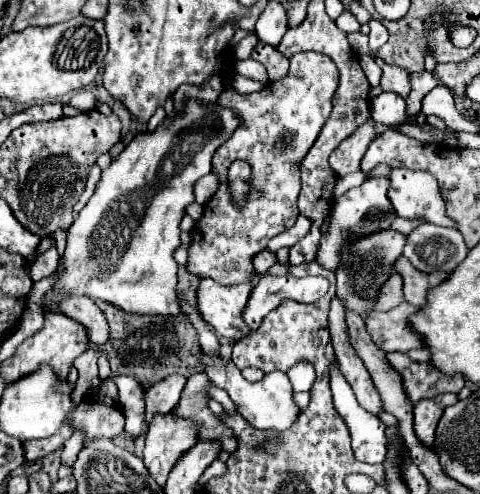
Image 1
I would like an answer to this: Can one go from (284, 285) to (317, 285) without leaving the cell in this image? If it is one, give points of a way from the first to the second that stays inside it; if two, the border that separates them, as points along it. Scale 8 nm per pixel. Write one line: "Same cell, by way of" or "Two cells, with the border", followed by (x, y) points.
Same cell, by way of (301, 285)

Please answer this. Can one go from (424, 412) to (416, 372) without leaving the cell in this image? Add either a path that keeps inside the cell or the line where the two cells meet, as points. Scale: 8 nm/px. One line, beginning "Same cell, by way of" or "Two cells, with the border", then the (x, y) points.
Two cells, with the border (414, 405), (419, 400), (434, 398), (439, 394), (444, 394), (447, 392), (458, 393)

